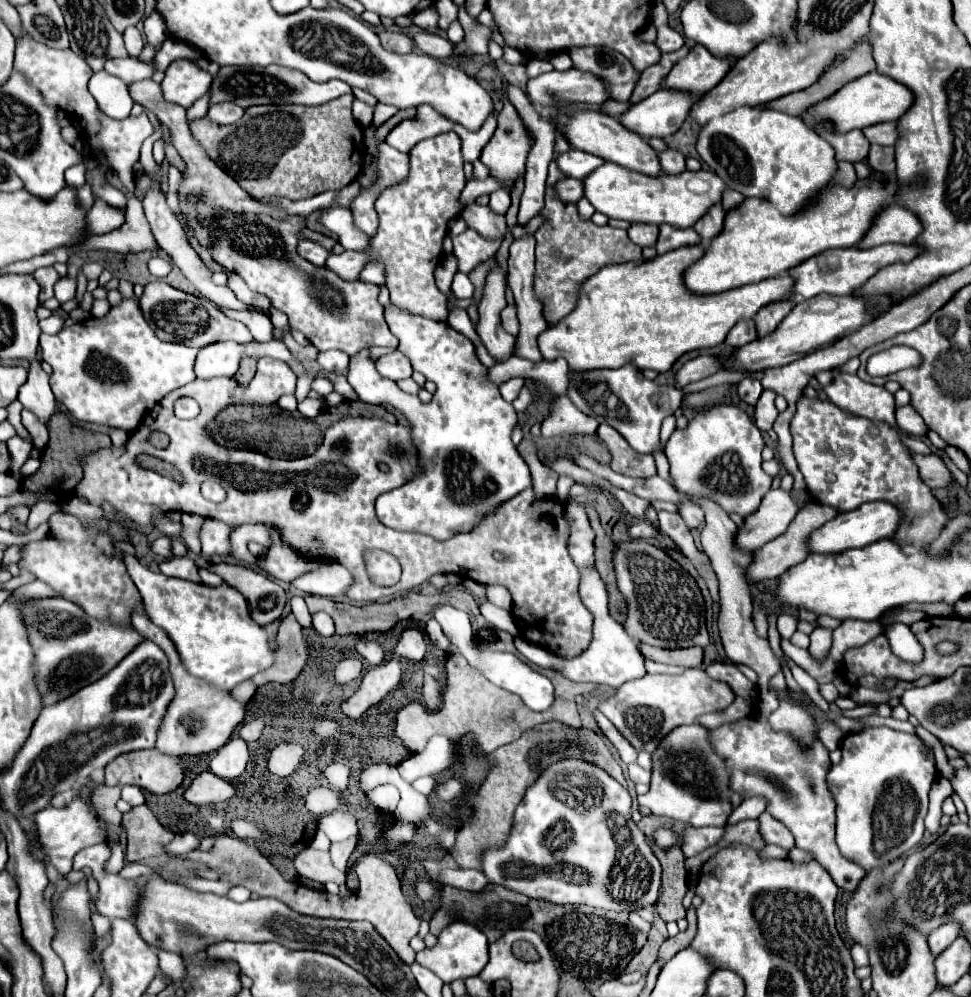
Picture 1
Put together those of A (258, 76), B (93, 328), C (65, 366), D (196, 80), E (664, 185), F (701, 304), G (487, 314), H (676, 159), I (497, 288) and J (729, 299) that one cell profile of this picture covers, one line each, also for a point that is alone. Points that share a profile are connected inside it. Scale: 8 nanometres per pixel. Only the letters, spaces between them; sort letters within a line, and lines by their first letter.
A
B C
D
E
F J
G I
H

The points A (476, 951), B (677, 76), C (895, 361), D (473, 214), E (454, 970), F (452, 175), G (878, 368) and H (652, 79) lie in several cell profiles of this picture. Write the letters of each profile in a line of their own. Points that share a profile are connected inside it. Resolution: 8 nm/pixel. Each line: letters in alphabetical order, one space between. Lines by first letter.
A E
B
C G
D
F
H

